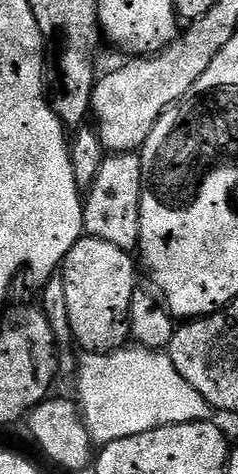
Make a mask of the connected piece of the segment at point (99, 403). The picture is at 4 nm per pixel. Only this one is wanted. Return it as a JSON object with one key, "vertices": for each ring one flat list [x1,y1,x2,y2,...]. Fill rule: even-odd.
{"vertices":[[124,348,111,354,84,353,82,357,77,362,77,405,92,443,106,444,159,426,205,422,212,417,212,406,184,380,177,368,173,368,170,353]]}

